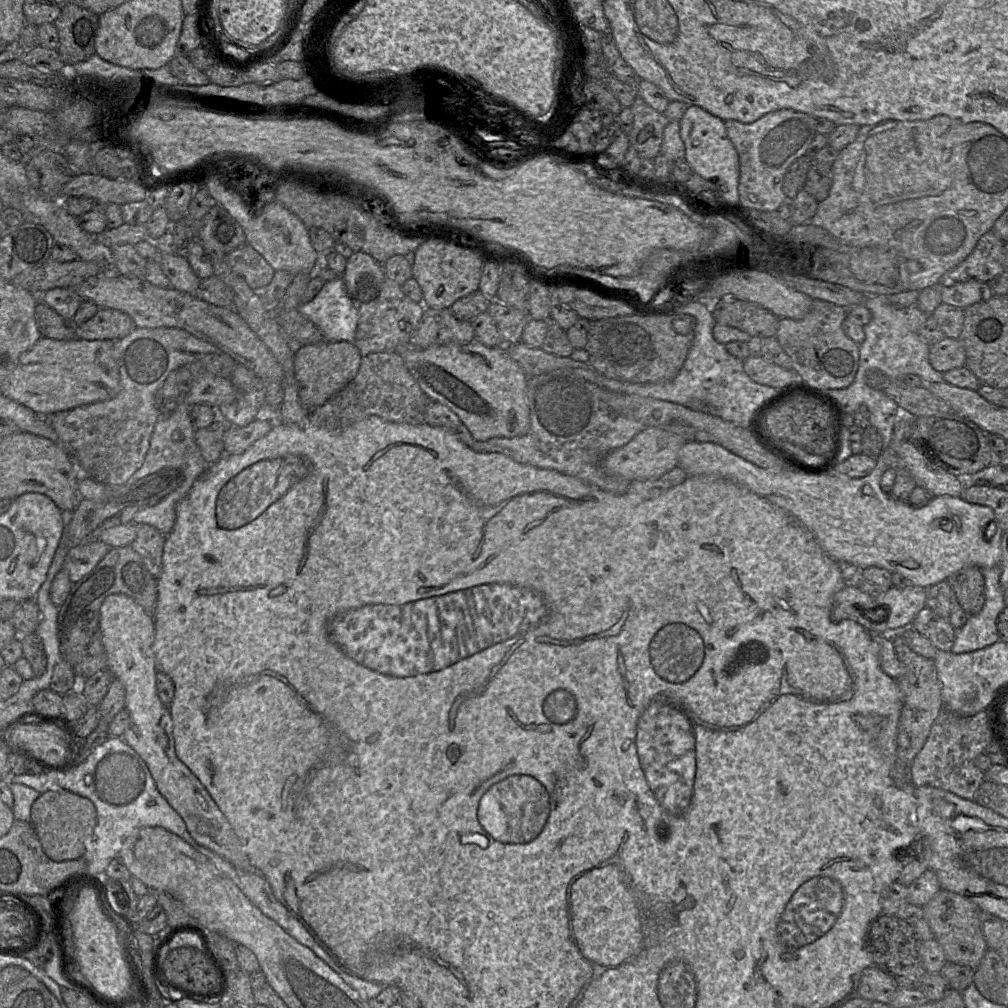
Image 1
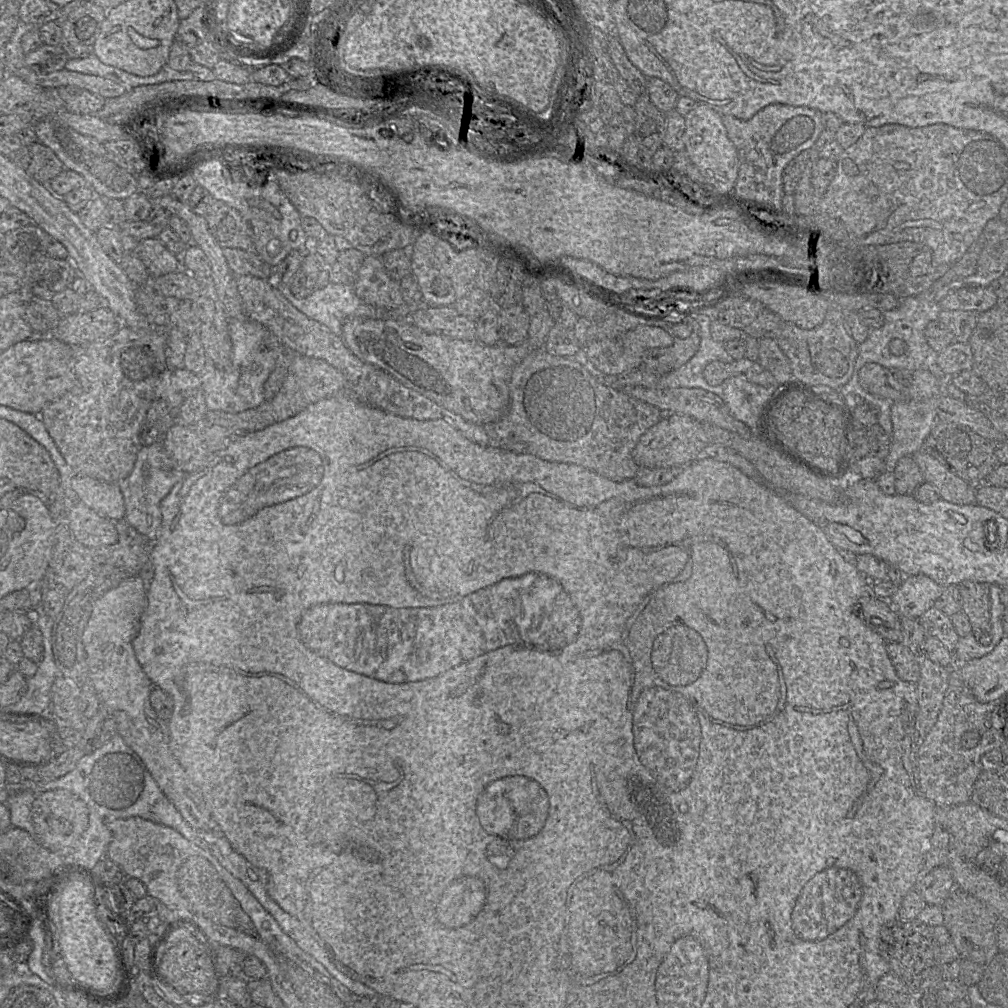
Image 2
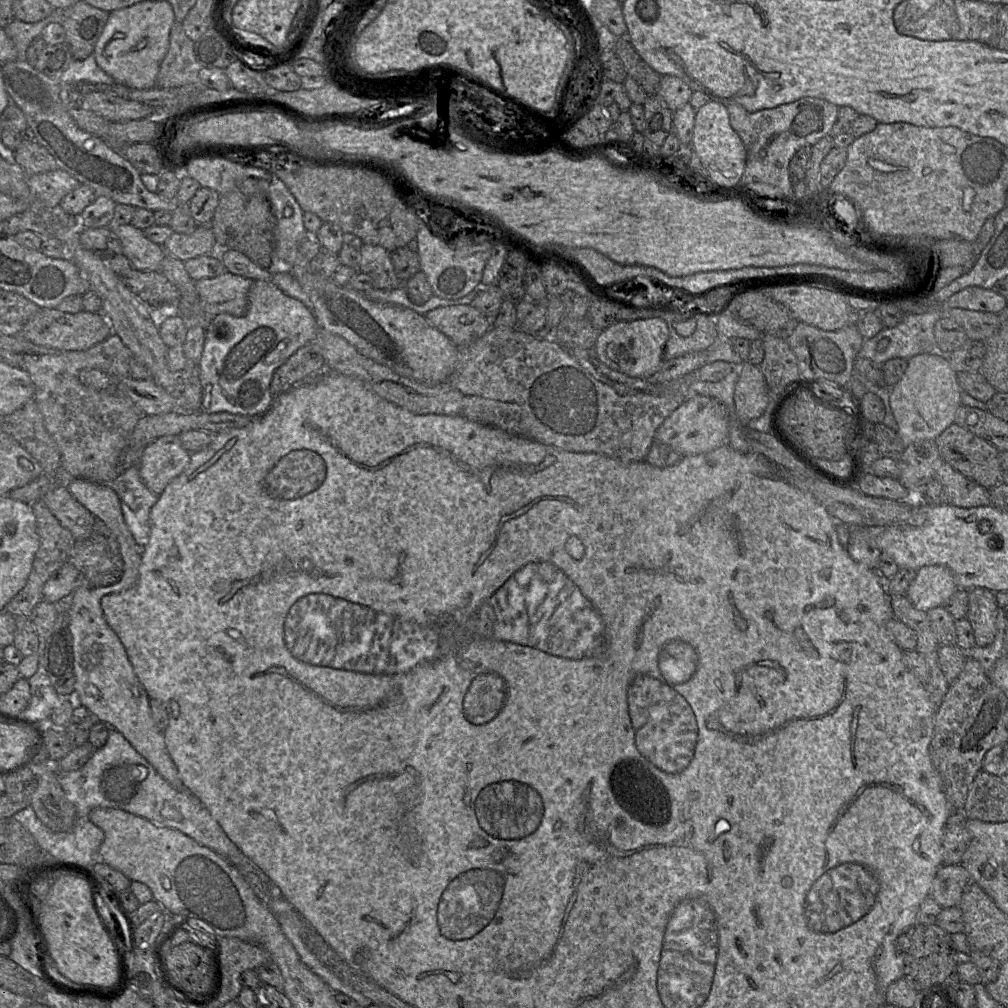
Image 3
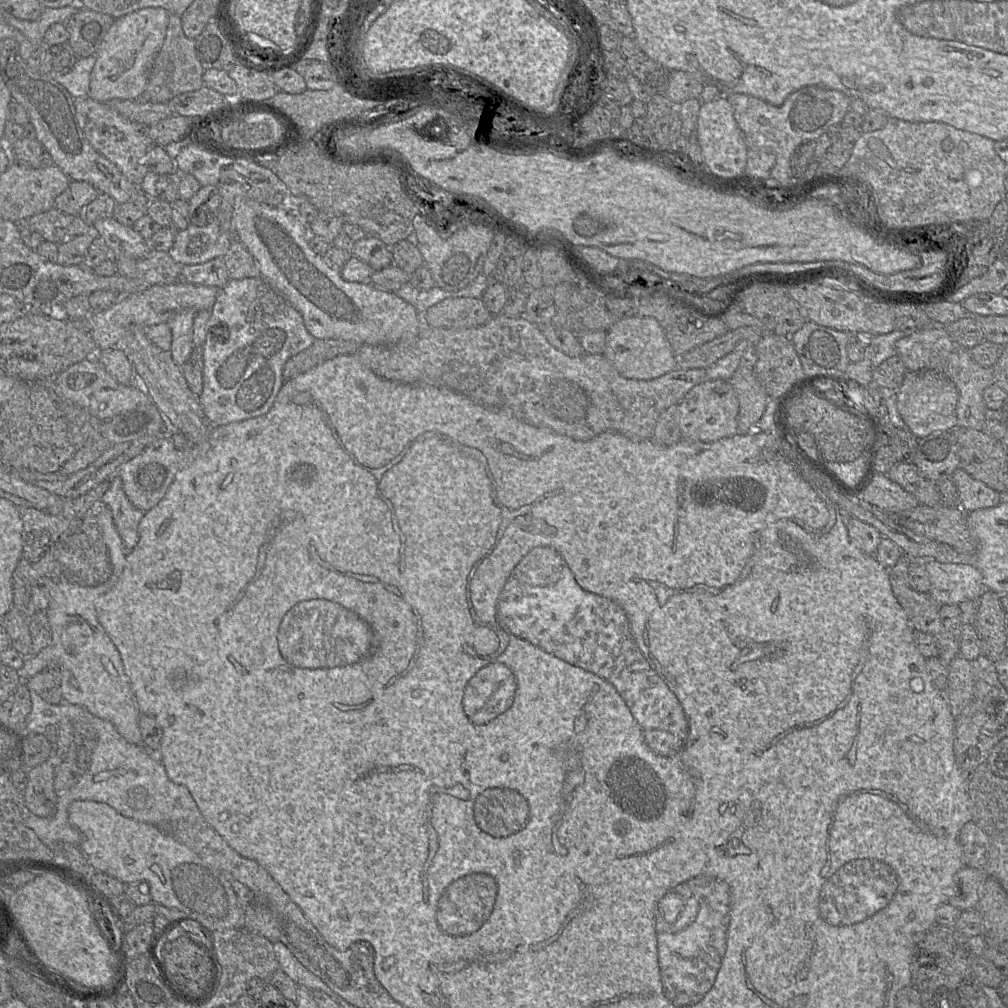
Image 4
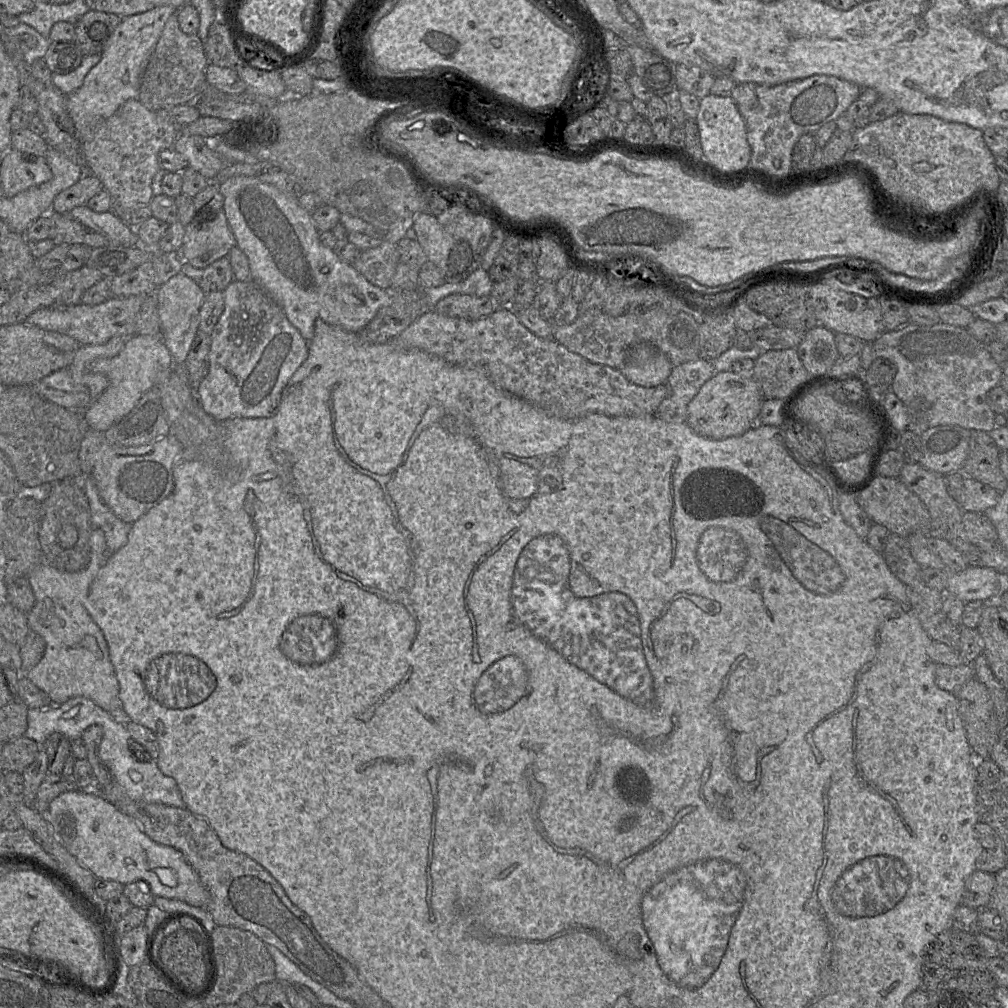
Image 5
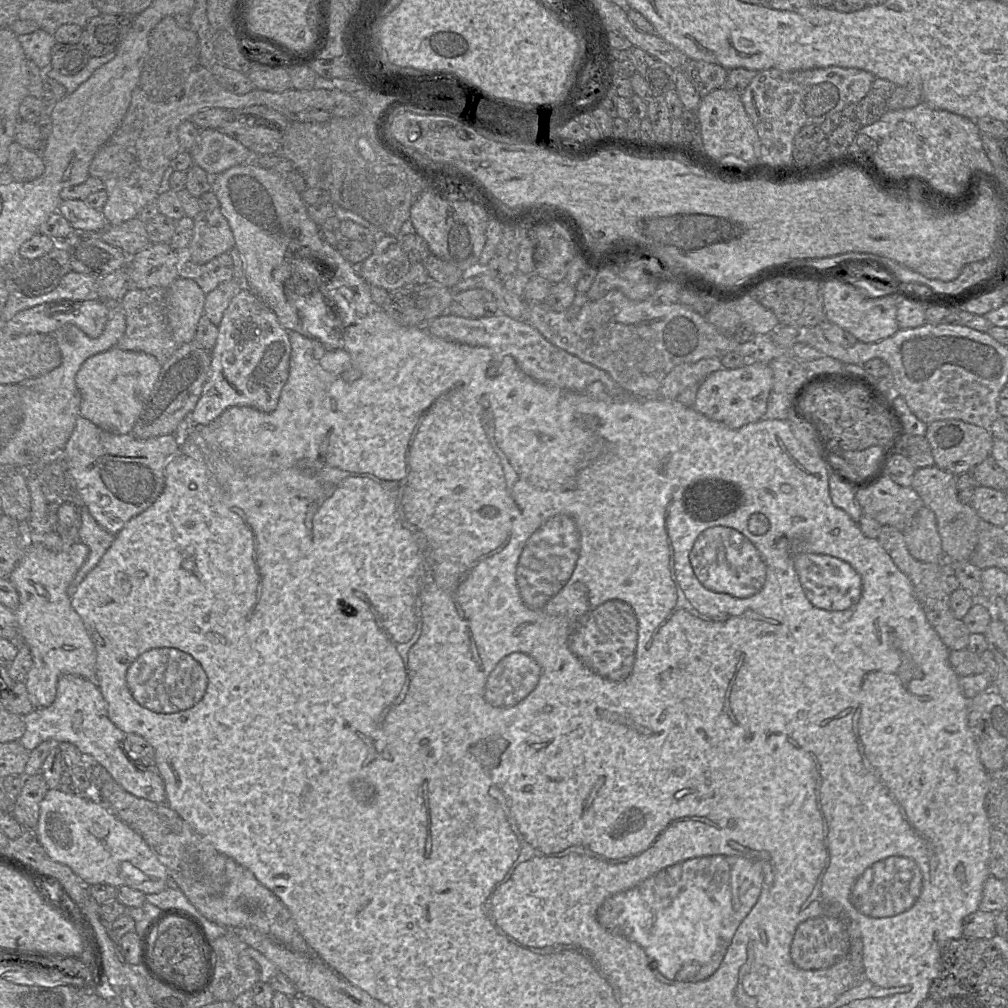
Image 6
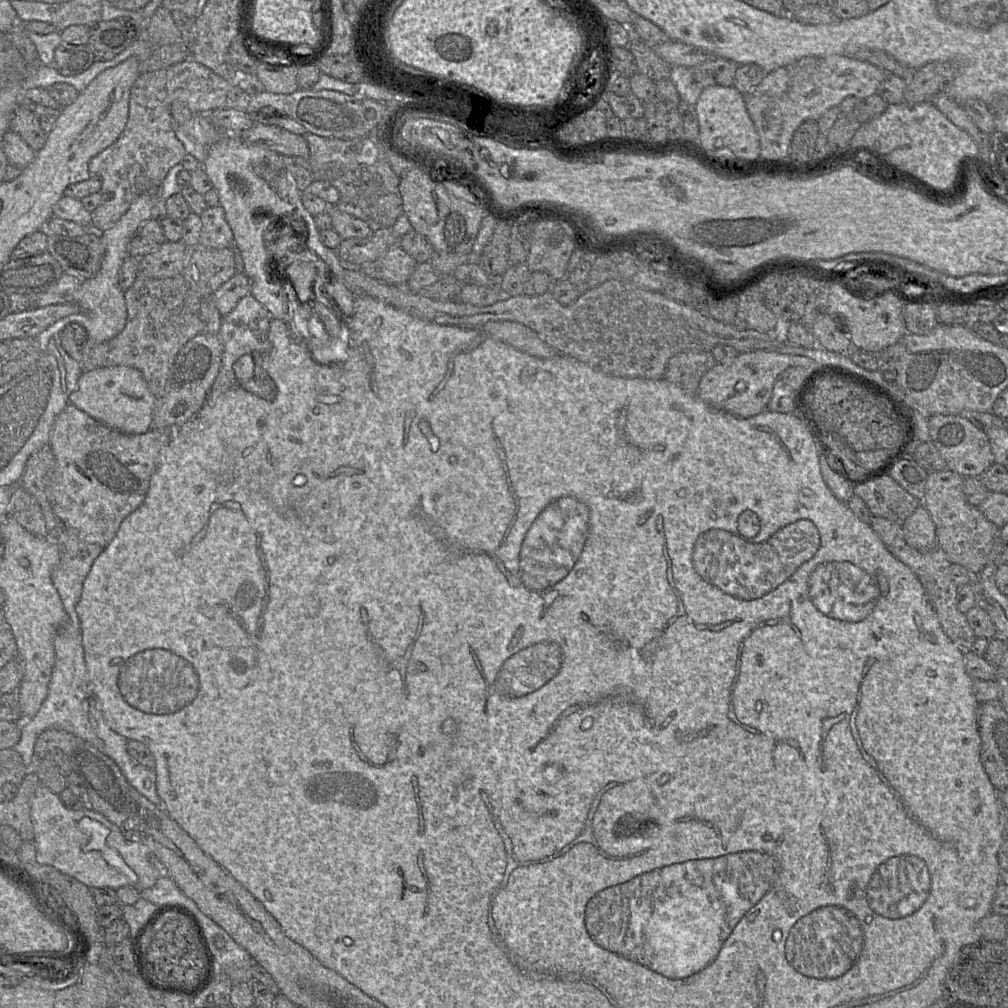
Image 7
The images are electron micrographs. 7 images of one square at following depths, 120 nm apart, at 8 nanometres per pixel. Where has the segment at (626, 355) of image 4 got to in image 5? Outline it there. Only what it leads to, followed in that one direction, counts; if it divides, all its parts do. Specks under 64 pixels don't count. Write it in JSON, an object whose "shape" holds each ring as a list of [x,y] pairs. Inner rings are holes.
{"shape":[[[649,343],[632,345],[627,352],[622,374],[632,383],[656,387],[666,383],[673,364],[665,354]]]}

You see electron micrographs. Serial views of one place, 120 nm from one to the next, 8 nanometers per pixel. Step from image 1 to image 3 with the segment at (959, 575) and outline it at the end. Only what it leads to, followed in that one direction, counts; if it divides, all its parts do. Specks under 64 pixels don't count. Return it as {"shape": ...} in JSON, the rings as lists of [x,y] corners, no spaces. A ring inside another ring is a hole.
{"shape":[[[986,588],[968,590],[967,620],[970,622],[977,646],[989,646],[996,635],[998,604],[995,593]]]}

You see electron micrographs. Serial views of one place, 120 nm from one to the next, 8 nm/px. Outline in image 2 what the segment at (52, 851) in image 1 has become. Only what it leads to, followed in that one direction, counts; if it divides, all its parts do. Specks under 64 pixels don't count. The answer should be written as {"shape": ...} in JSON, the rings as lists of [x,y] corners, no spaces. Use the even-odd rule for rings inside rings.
{"shape":[[[57,789],[36,797],[32,804],[31,818],[43,847],[59,856],[68,856],[89,825],[89,809],[78,796],[68,790]]]}

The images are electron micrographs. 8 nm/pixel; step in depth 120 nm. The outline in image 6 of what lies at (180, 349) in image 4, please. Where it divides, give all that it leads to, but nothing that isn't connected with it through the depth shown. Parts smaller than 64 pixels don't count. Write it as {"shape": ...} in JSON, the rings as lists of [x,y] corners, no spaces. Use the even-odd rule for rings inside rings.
{"shape":[[[178,277],[167,288],[166,318],[178,345],[194,340],[198,322],[204,314],[205,298],[204,292],[191,279]]]}

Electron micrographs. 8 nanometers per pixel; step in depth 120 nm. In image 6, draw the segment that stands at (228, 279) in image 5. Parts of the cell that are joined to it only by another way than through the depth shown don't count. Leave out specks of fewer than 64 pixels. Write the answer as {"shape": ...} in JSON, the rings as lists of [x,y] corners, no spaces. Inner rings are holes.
{"shape":[[[223,253],[205,264],[196,264],[184,257],[179,277],[195,281],[207,295],[219,284],[234,278],[233,260],[229,253]]]}

